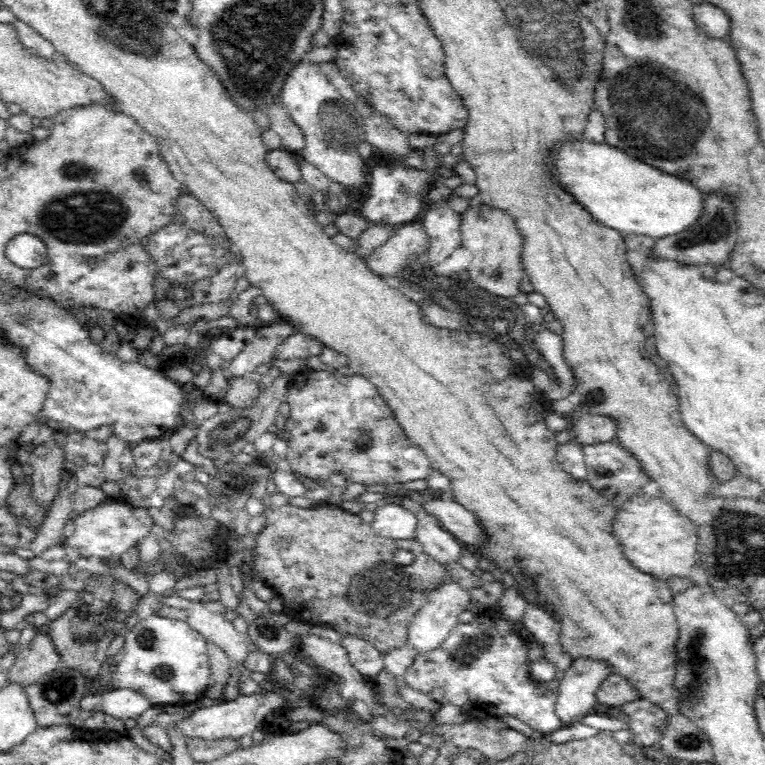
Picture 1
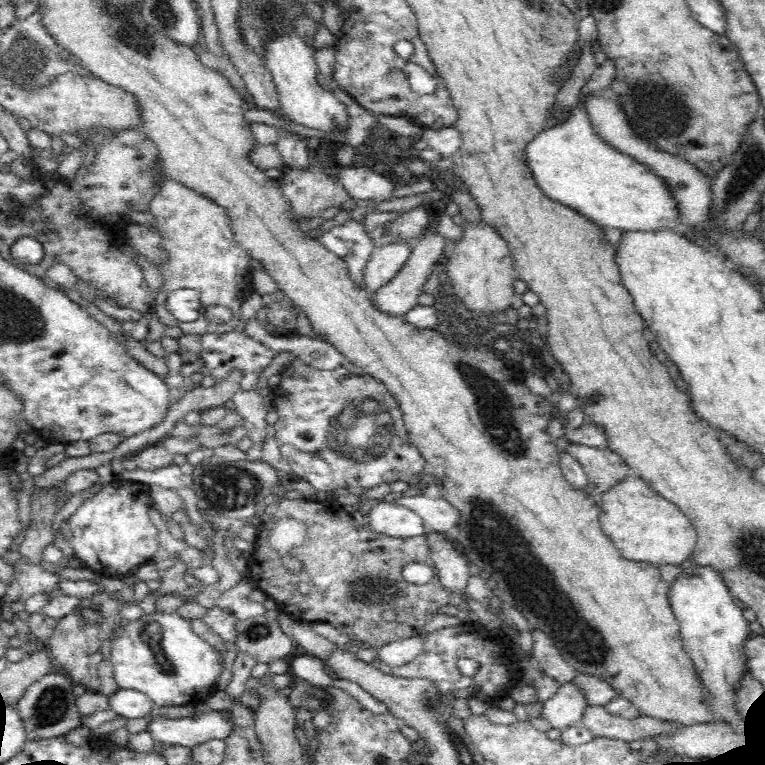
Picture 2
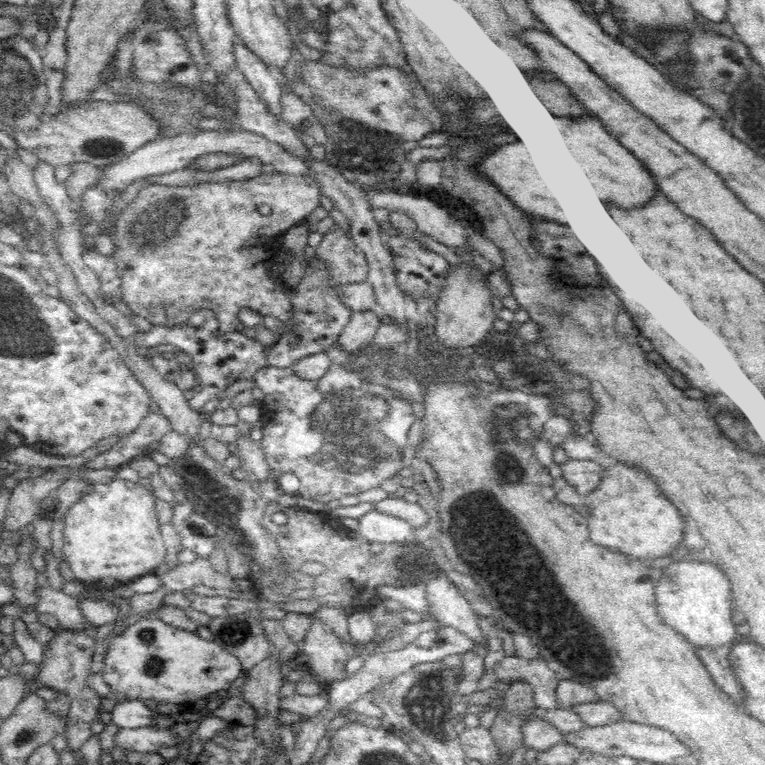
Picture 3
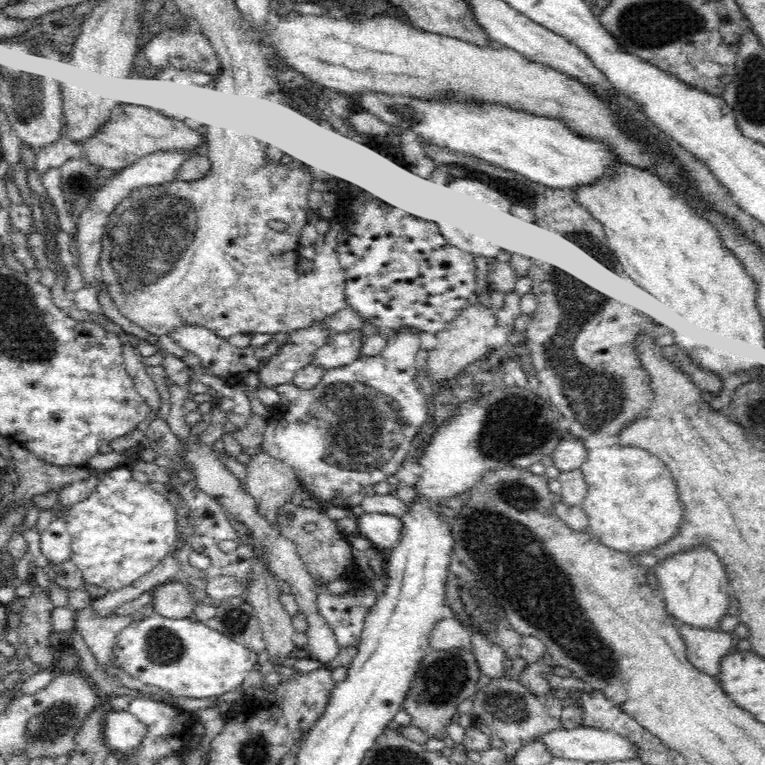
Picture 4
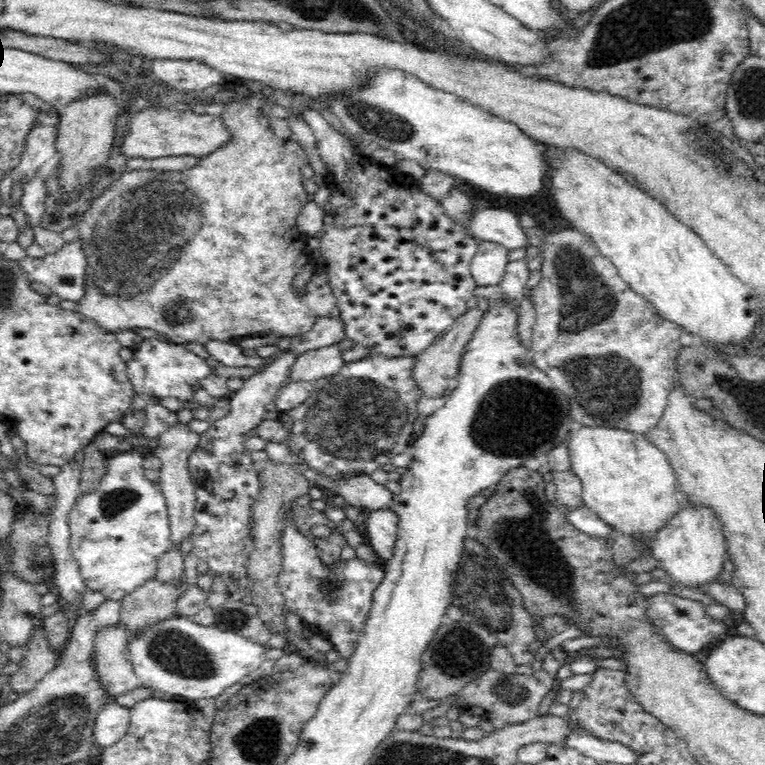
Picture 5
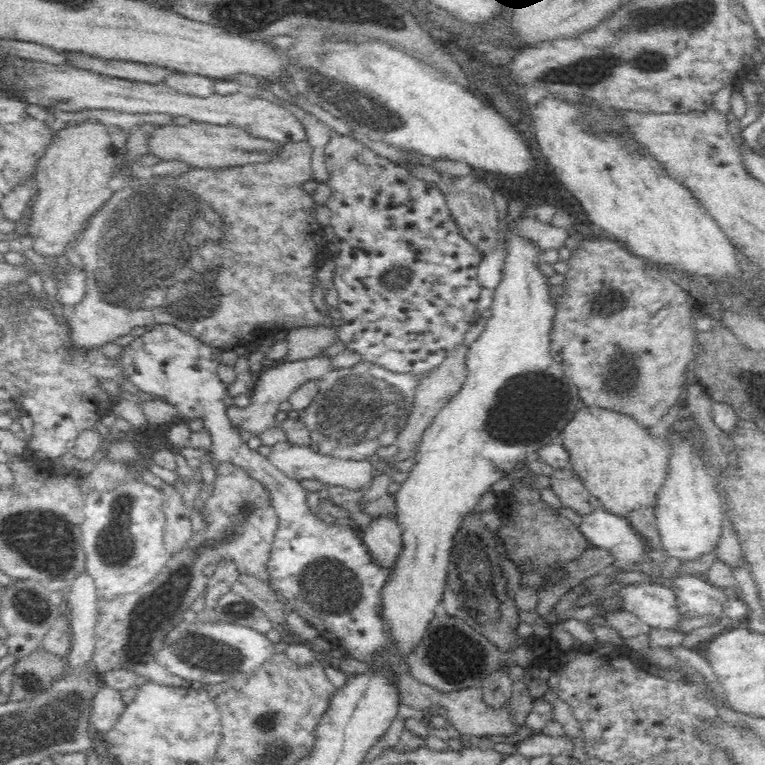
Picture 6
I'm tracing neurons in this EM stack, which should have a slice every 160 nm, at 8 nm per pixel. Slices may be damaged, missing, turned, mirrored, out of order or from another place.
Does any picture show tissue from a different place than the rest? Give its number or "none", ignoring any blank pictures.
none

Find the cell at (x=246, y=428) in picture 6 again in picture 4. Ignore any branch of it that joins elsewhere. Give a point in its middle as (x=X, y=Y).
(x=343, y=349)

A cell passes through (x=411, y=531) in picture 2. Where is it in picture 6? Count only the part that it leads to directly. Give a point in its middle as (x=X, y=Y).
(x=383, y=538)

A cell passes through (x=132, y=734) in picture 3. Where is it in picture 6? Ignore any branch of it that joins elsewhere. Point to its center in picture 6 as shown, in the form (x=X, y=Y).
(x=107, y=707)

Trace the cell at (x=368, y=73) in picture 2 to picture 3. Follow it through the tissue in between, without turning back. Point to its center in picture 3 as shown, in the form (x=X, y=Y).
(x=359, y=35)

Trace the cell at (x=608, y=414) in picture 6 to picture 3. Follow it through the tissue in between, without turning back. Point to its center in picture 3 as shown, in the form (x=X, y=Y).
(x=627, y=512)

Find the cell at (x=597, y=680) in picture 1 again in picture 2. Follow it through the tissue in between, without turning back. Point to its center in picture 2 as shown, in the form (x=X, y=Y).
(x=565, y=709)

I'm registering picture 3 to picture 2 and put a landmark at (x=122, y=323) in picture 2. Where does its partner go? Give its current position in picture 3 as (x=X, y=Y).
(x=114, y=329)

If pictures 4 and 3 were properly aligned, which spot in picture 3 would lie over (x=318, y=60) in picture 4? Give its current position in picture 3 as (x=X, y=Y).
(x=305, y=83)

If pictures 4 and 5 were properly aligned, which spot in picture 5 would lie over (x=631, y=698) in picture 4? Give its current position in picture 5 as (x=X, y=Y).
(x=632, y=684)

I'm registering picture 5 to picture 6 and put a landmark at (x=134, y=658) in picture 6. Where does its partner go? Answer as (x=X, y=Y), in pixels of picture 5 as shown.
(x=131, y=668)

